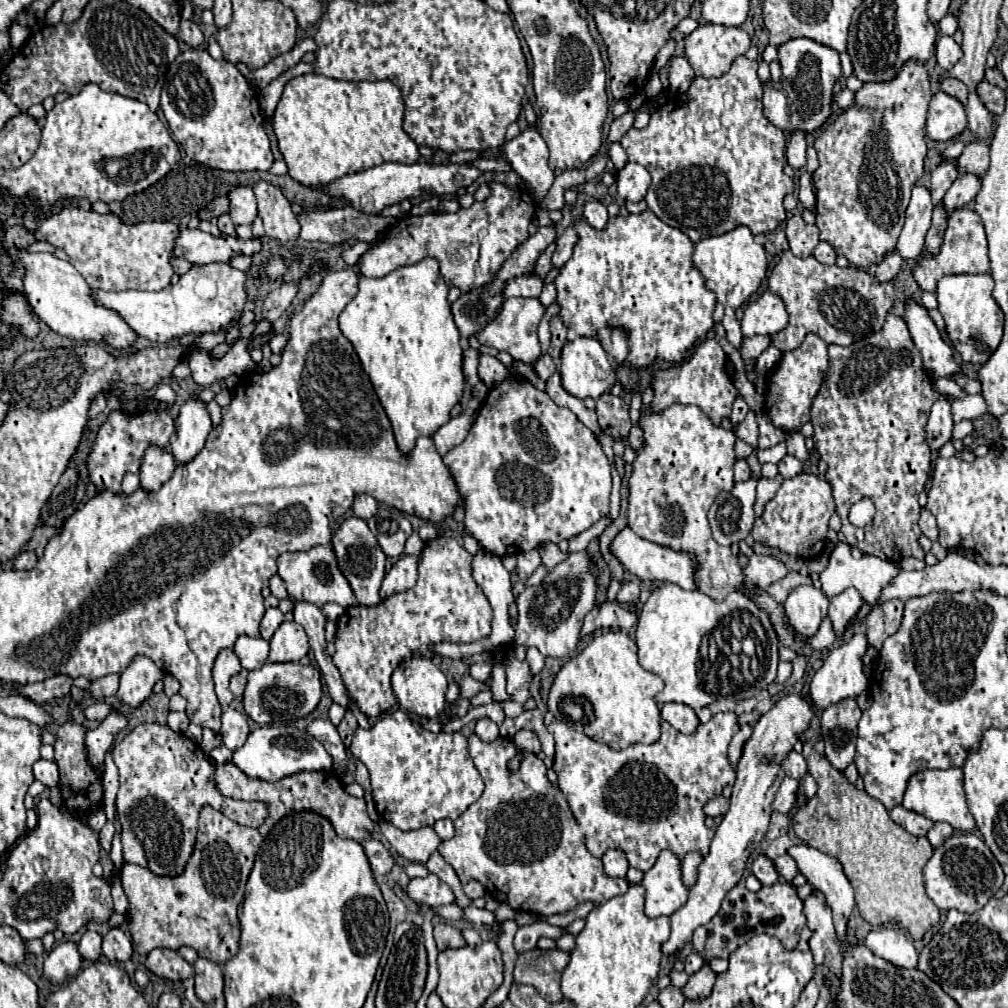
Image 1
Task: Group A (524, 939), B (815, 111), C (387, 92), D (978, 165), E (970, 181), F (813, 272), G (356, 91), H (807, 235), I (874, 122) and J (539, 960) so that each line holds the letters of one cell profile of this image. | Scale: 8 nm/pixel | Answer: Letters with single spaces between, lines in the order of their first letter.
A
B
C G
D
E
F
H
I
J

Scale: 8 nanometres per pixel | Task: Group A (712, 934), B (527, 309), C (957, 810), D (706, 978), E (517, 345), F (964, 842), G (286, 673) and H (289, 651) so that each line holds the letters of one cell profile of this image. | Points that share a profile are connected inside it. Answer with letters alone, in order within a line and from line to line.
A
B E
C
D
F
G
H

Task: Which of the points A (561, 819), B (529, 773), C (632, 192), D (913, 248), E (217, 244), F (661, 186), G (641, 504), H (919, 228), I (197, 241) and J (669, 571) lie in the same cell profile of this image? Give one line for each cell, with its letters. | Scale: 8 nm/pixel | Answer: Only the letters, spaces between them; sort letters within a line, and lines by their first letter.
A B
C
D H
E I
F
G
J

